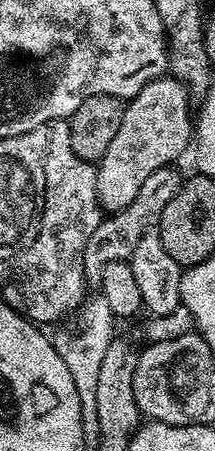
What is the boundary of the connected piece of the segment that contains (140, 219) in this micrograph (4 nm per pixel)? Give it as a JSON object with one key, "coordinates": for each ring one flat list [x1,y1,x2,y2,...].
{"coordinates":[[167,166,156,170,156,174,151,174,144,186,140,186,136,198,132,198,132,202,128,202,124,210,109,213,100,222,100,226,92,230,92,238,88,238,88,246,84,248,84,270,87,277,101,277,108,262,129,261,132,250,136,250,136,242,140,242,140,238,144,238,144,234,157,225,164,206,168,206,168,202,172,202,172,198,180,190,184,176,176,169,177,167]]}

